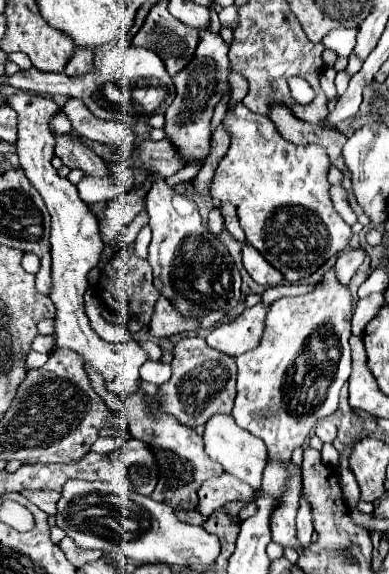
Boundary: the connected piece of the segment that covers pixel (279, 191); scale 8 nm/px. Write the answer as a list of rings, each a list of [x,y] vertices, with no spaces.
[[[237,103],[231,111],[227,111],[223,123],[229,127],[231,145],[215,169],[211,195],[237,207],[247,243],[253,245],[265,257],[265,261],[279,269],[289,283],[297,283],[299,279],[313,275],[325,261],[349,249],[353,231],[333,207],[329,195],[331,183],[327,181],[331,163],[325,149],[319,145],[295,145],[283,139],[267,115],[253,113],[243,103]]]

